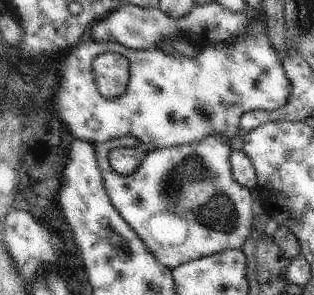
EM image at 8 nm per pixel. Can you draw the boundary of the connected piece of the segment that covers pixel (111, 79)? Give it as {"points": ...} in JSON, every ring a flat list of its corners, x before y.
{"points":[[105,53,95,57,92,67,96,87,103,98,112,101,125,92,130,75,127,58,119,53]]}

